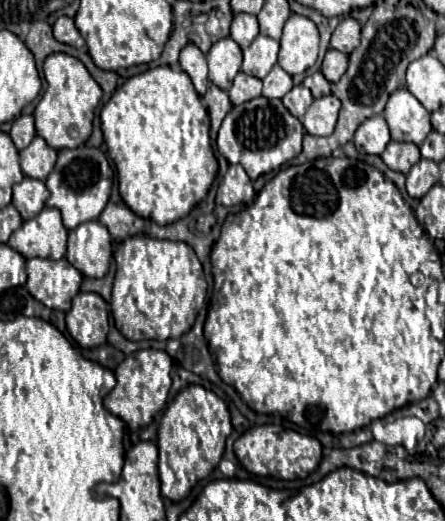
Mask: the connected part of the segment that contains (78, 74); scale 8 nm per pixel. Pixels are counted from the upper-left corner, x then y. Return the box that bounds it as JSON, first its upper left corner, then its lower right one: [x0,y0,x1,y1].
[33,53,103,149]

